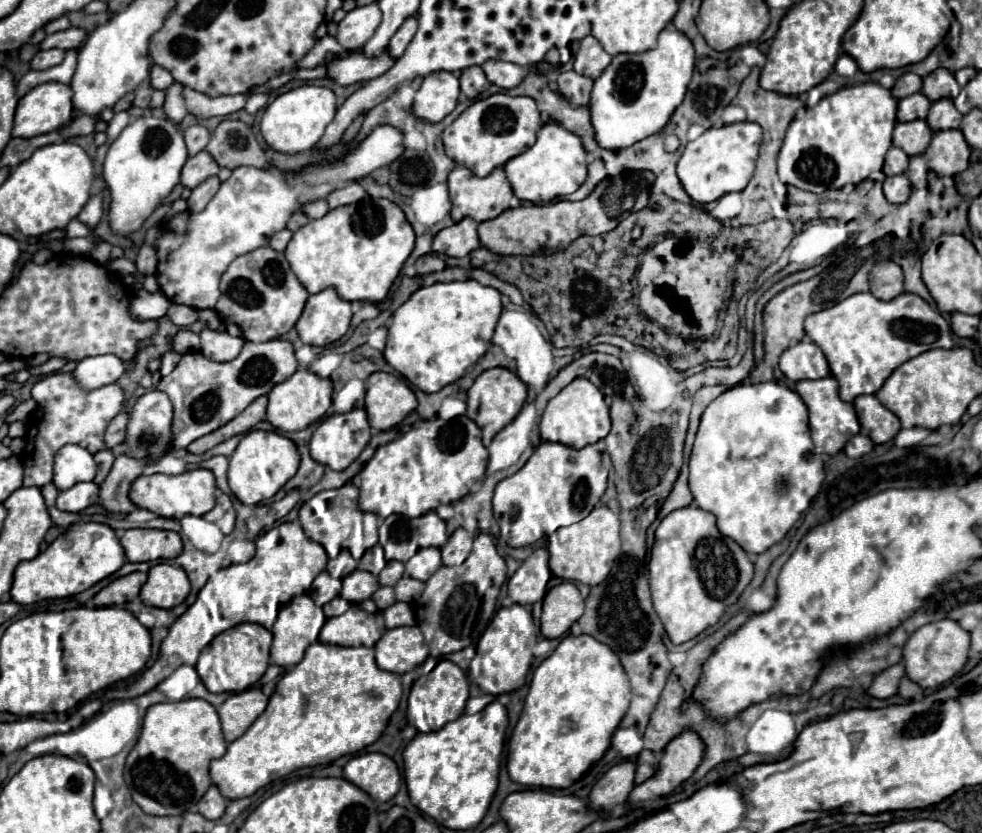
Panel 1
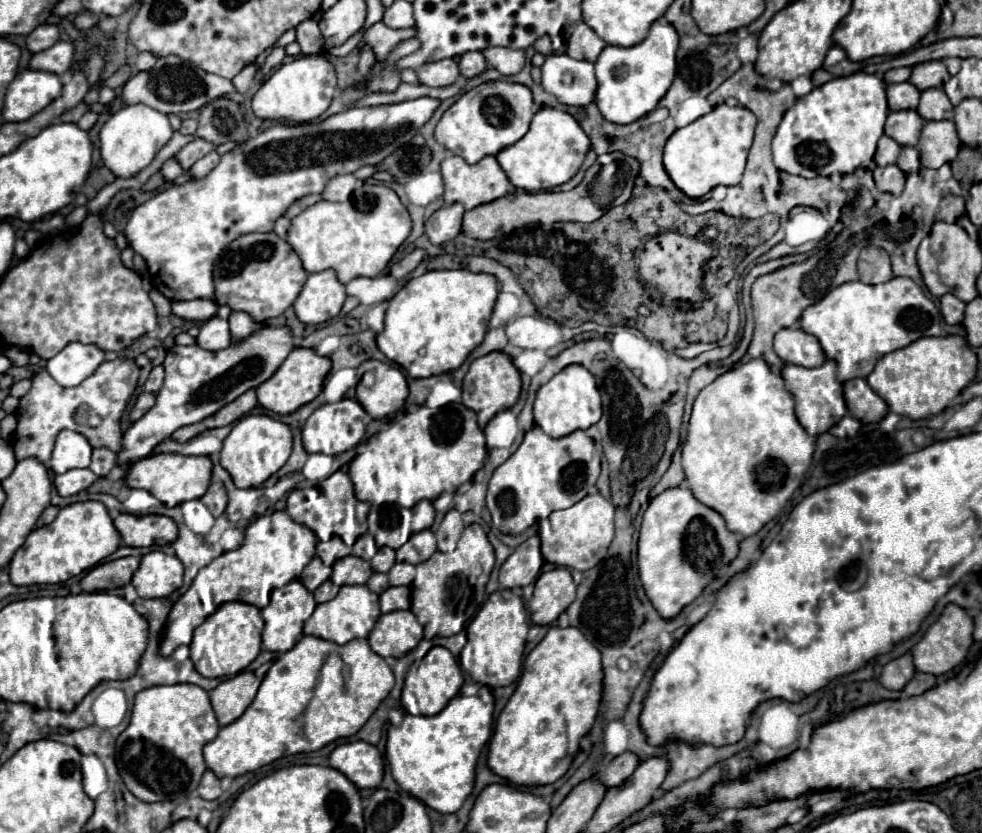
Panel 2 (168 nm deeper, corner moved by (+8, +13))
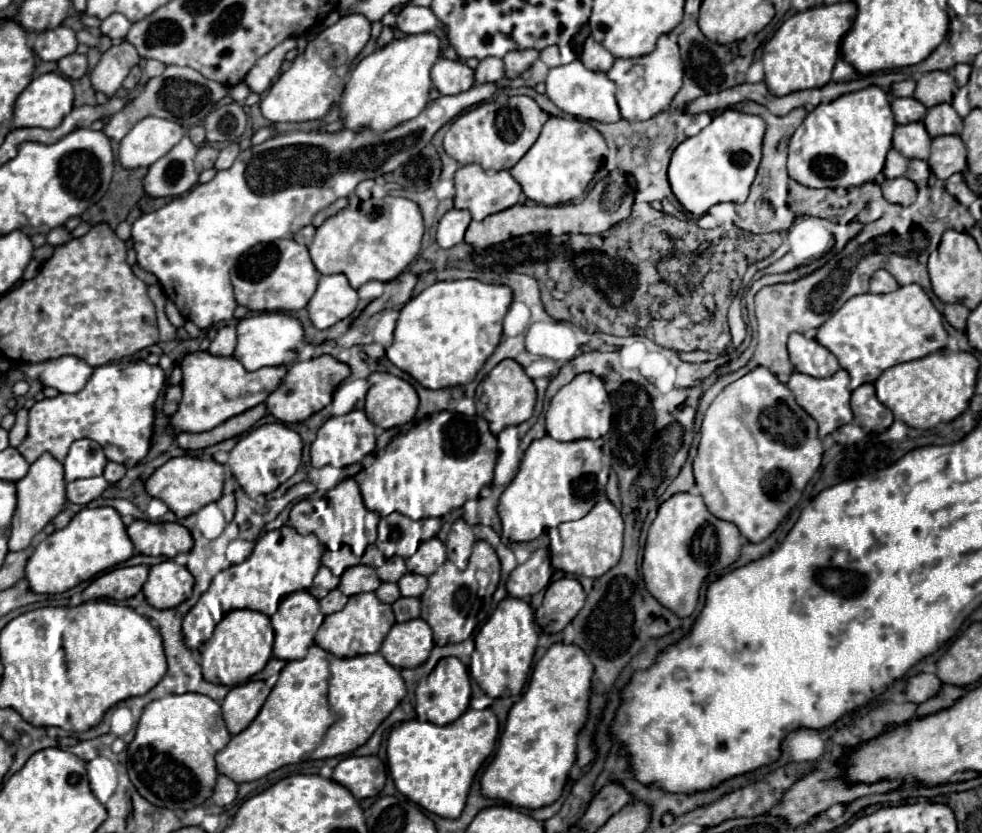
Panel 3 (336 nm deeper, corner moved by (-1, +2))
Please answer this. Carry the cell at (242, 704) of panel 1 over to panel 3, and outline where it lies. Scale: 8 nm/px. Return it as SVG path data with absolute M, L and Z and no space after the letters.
M247 681L227 693L221 703L221 709L231 735L237 735L249 727L249 723L257 717L259 709L263 707L269 691L271 689L265 685L265 681Z

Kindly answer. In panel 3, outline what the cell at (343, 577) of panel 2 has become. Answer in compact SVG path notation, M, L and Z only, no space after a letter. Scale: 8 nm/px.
M355 565L355 567L349 567L349 571L345 571L341 575L339 589L347 597L351 597L351 595L357 595L357 593L375 591L379 585L381 585L381 581L377 579L377 573L375 573L373 567Z

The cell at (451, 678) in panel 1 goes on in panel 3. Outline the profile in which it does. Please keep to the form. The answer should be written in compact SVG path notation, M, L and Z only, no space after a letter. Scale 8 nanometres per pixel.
M445 657L441 659L431 675L419 683L415 691L417 703L415 711L421 721L429 721L435 725L447 725L453 723L465 709L469 707L469 697L471 697L471 685L469 685L469 671L467 667L457 659L457 657Z

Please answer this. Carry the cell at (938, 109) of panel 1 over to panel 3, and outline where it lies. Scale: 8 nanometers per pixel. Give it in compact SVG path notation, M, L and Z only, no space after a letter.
M941 103L937 107L931 107L925 117L925 127L931 137L937 135L959 135L963 127L963 119L957 115L957 111L949 103Z

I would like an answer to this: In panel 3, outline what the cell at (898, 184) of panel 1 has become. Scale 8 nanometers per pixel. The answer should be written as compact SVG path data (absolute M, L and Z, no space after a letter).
M897 177L897 179L887 179L883 185L883 197L889 201L889 203L897 203L897 205L911 205L917 197L917 187L911 179L907 177Z

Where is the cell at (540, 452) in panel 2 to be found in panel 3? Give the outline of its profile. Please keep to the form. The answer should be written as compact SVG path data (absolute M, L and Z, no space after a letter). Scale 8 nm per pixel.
M549 435L533 441L525 451L519 473L499 499L497 511L503 523L503 537L509 541L533 541L563 521L585 517L603 499L607 475L609 467L601 459L599 441L579 439L561 443Z

